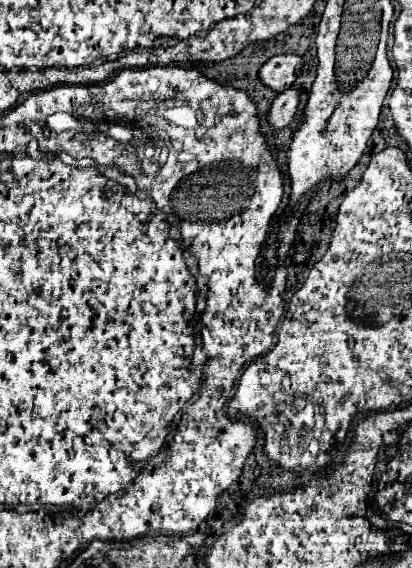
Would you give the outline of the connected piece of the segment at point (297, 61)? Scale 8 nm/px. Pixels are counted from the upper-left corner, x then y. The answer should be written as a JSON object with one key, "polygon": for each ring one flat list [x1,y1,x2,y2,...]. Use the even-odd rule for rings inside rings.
{"polygon":[[276,55,268,59,260,69,260,81,274,89,276,93,286,91,296,81,302,67,302,57,298,55]]}

